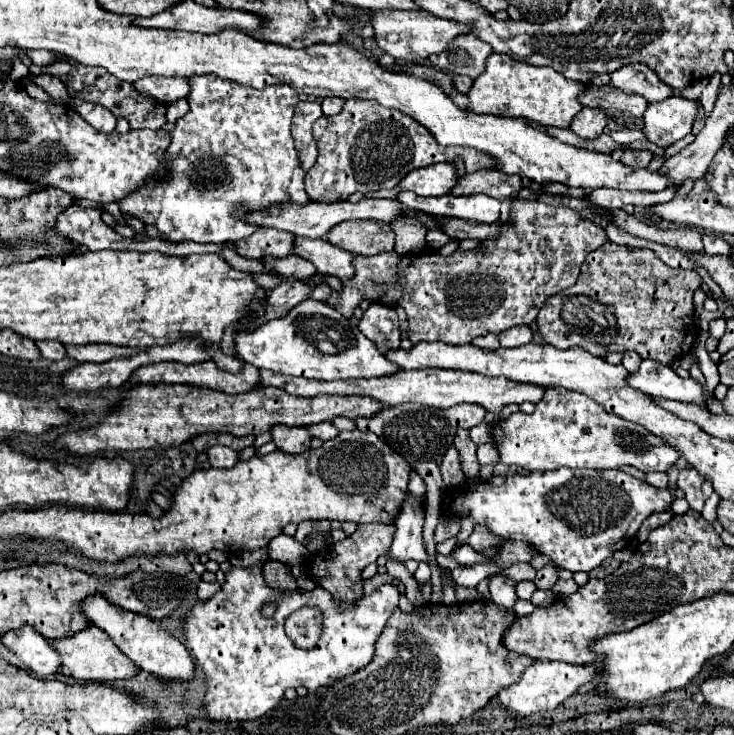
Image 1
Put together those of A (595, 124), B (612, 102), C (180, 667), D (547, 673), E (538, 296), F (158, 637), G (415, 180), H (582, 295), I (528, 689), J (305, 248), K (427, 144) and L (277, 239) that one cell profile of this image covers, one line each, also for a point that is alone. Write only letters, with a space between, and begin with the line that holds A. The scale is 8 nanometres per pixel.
A
B
C F
D I
E
G
H
J
K
L

